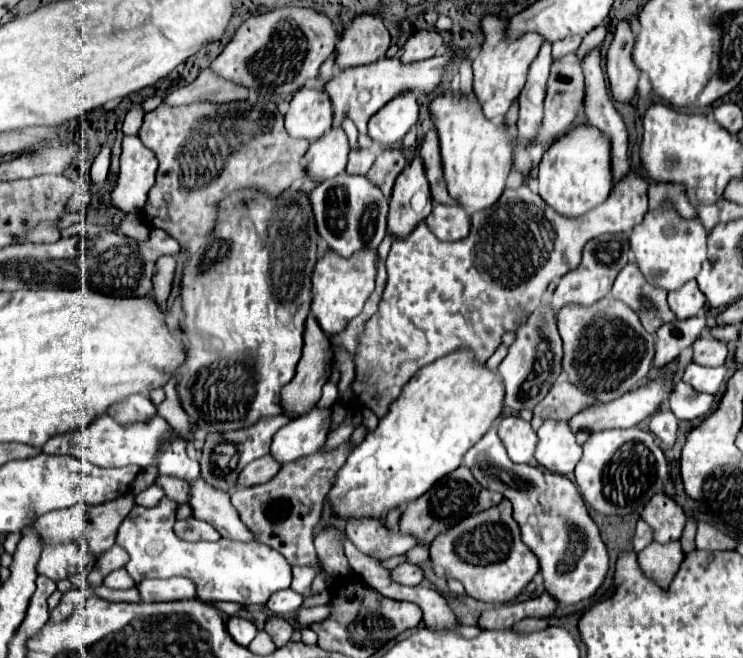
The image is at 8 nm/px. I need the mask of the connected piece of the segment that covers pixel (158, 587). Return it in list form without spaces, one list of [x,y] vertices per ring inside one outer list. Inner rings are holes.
[[[169,577],[169,579],[145,579],[137,583],[137,591],[143,603],[151,601],[181,601],[193,599],[195,587],[187,577]]]

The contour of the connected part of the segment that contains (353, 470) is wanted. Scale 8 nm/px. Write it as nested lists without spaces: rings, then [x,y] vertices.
[[[469,349],[453,351],[419,369],[403,387],[401,395],[391,403],[389,413],[379,419],[377,429],[367,433],[363,443],[351,451],[347,463],[337,473],[333,489],[327,495],[333,509],[341,515],[381,517],[389,509],[407,505],[407,501],[417,499],[429,491],[437,479],[449,475],[461,465],[467,449],[471,449],[503,413],[503,395],[505,387],[501,383],[501,377],[495,371],[487,369],[483,363],[479,365],[473,351]]]

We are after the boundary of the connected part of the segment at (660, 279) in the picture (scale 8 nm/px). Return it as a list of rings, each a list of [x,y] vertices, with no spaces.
[[[663,201],[663,207],[657,209],[657,211],[647,211],[643,223],[639,223],[633,229],[629,241],[631,241],[631,251],[635,253],[635,261],[641,269],[641,273],[645,275],[645,279],[649,283],[653,283],[655,287],[661,287],[661,289],[667,289],[667,291],[679,289],[683,283],[695,279],[699,269],[701,269],[701,263],[707,257],[707,231],[703,227],[701,219],[699,217],[695,217],[695,219],[679,217],[679,213],[673,209],[671,201]]]

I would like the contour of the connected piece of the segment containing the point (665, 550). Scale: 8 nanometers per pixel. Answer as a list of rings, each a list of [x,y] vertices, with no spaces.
[[[651,543],[639,553],[639,565],[651,579],[657,581],[661,589],[668,589],[673,575],[677,573],[679,565],[683,561],[683,549],[681,543]]]

